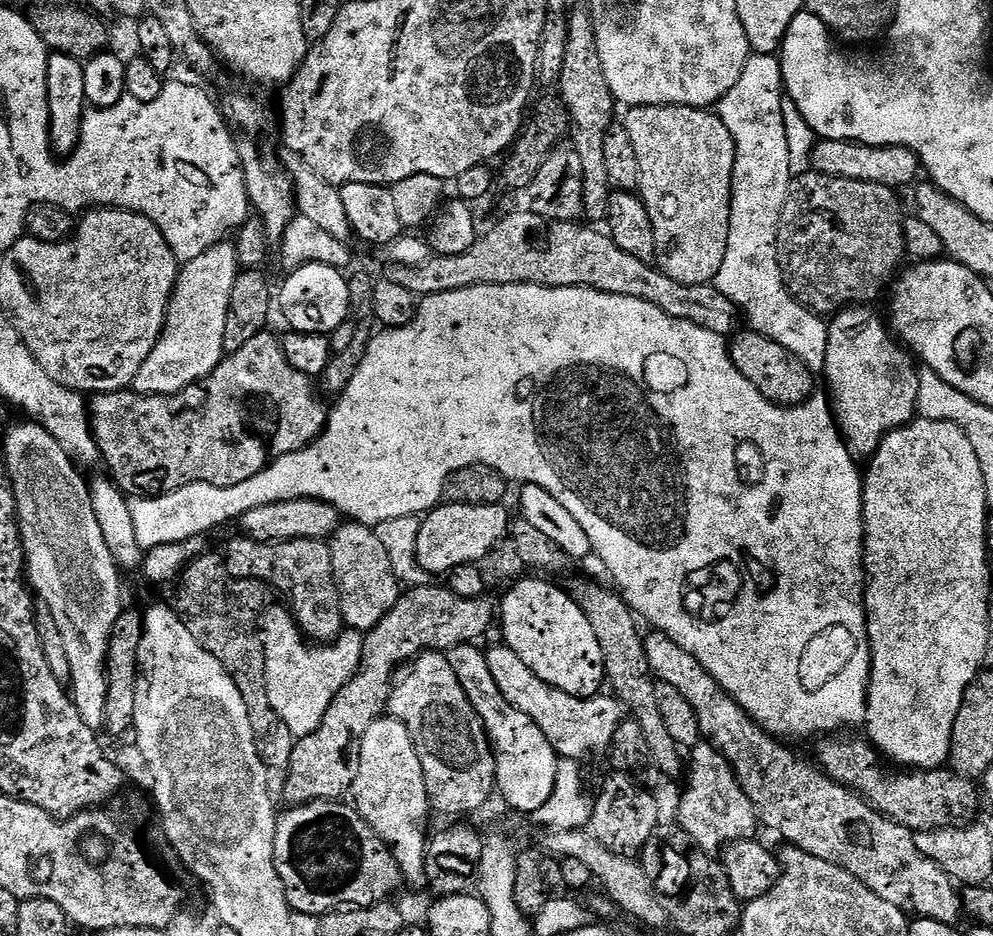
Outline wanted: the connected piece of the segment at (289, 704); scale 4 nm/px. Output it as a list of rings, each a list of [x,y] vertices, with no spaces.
[[[283,607],[265,611],[262,617],[262,635],[264,637],[264,646],[268,653],[266,658],[266,694],[270,694],[270,706],[274,706],[274,714],[278,714],[278,718],[287,728],[292,731],[293,737],[299,738],[306,734],[314,734],[314,730],[318,730],[318,726],[322,726],[322,718],[326,718],[326,710],[330,710],[330,704],[334,702],[334,698],[342,690],[342,686],[346,686],[346,682],[350,682],[354,678],[354,674],[360,669],[361,650],[365,633],[355,632],[353,630],[341,631],[335,641],[327,646],[320,646],[316,653],[312,653],[307,648],[309,645],[296,644],[298,638],[301,639],[302,633],[295,621],[290,618],[289,613]]]

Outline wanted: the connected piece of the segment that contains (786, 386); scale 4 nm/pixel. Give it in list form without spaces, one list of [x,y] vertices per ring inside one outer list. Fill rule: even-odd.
[[[751,330],[737,331],[730,340],[730,351],[734,366],[771,404],[778,404],[781,408],[795,408],[804,404],[814,394],[812,380],[814,374],[790,350],[778,346],[761,332]]]

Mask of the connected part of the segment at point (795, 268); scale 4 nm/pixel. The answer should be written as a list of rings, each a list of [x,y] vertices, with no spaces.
[[[811,170],[805,172],[805,176],[797,175],[788,188],[788,197],[786,198],[784,209],[780,215],[780,231],[776,234],[776,253],[780,259],[780,269],[784,275],[784,282],[788,285],[788,292],[792,297],[794,297],[802,307],[808,308],[817,314],[825,314],[824,312],[828,312],[827,314],[835,314],[845,306],[859,305],[861,303],[859,300],[874,299],[884,287],[887,289],[889,285],[893,283],[894,277],[901,271],[900,263],[906,260],[906,249],[904,246],[904,221],[906,216],[905,213],[900,213],[900,200],[896,197],[899,195],[891,188],[887,188],[881,184],[871,184],[865,180],[822,176],[819,172]]]

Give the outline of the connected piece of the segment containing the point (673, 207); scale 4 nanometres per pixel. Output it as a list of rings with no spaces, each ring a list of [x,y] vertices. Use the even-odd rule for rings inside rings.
[[[674,104],[662,106],[646,106],[645,108],[628,108],[628,117],[622,120],[625,130],[630,134],[630,142],[634,142],[634,154],[638,154],[638,170],[640,171],[640,183],[638,193],[644,199],[642,205],[647,219],[650,221],[650,235],[654,241],[654,260],[660,271],[670,278],[674,278],[679,284],[712,284],[716,279],[718,270],[722,266],[722,258],[726,258],[726,246],[730,234],[730,214],[732,213],[732,175],[734,174],[734,162],[736,161],[736,143],[721,122],[719,115],[703,108],[681,108]]]

